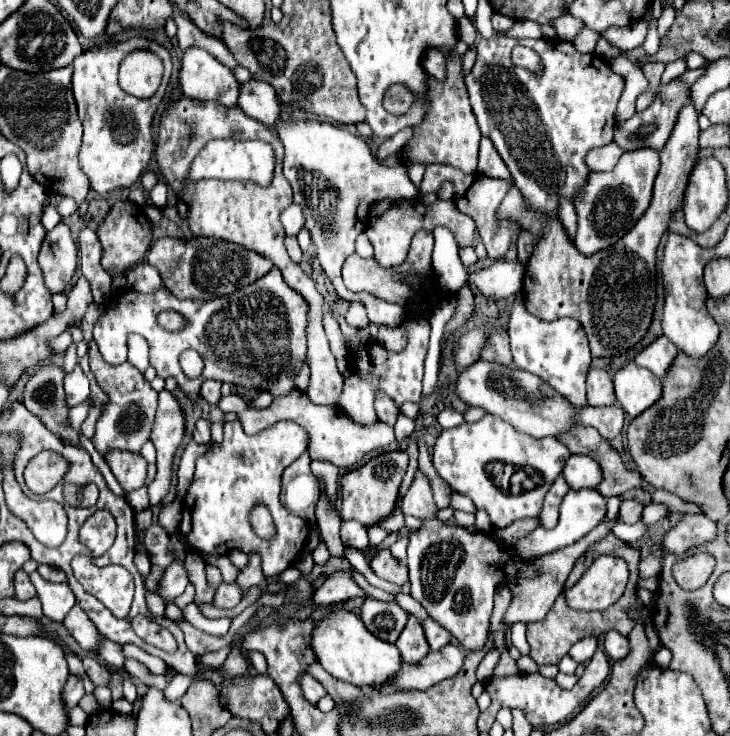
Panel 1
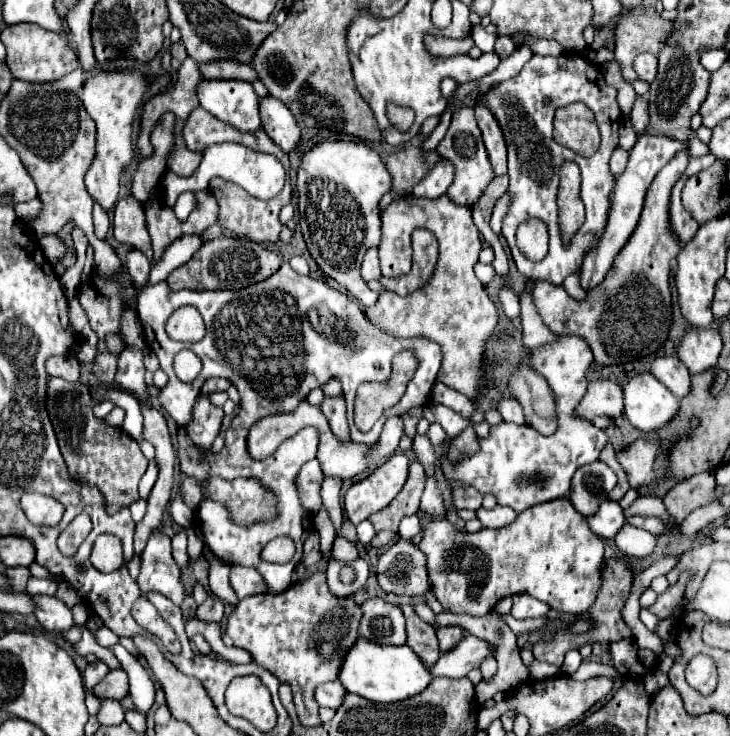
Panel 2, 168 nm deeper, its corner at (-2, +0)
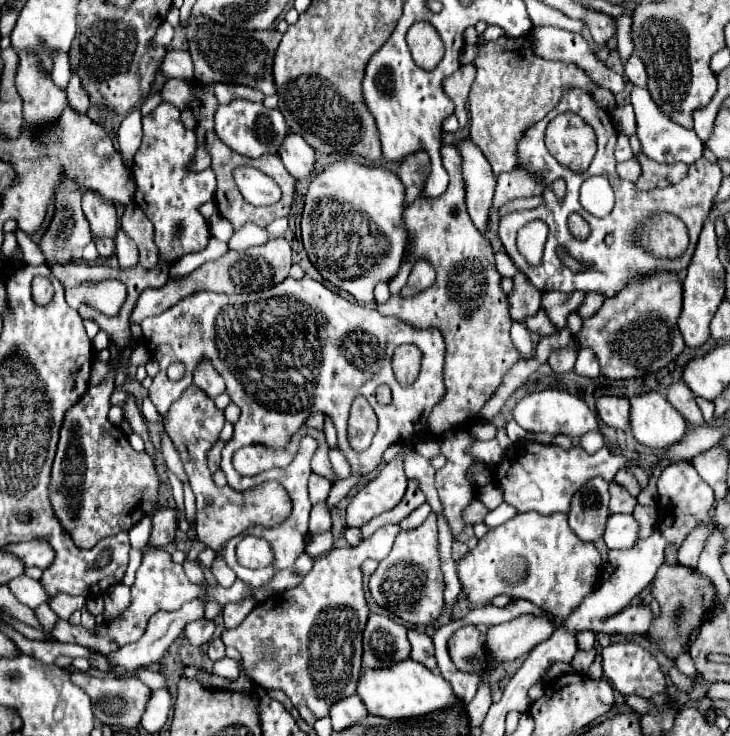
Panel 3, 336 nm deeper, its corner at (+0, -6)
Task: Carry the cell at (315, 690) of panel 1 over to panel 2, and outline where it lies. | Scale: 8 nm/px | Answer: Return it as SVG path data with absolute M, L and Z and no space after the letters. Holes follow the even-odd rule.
M339 680L321 684L315 690L315 700L319 702L319 706L325 706L325 708L331 708L331 710L337 710L345 696L347 696L347 690L343 688L343 684Z

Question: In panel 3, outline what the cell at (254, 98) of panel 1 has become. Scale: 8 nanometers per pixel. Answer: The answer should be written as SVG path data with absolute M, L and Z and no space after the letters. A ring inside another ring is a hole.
M289 132L279 148L279 156L285 164L285 168L295 176L295 178L305 178L311 168L313 168L313 160L315 160L315 150L299 136Z

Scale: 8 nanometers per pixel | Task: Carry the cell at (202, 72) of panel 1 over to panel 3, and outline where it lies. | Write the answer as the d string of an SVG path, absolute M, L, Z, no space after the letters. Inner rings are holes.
M235 98L231 104L219 104L215 112L215 134L233 150L237 150L243 156L257 158L261 154L275 154L287 136L289 128L285 124L283 114L273 108L265 108L259 102L251 102L245 98Z

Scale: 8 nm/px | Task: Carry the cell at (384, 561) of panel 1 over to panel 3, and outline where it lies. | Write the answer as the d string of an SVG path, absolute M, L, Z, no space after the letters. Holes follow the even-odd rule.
M435 512L415 530L399 532L391 554L379 562L379 568L369 580L369 590L373 600L399 616L407 624L429 624L433 622L443 608L443 574L439 568L437 554L437 516Z

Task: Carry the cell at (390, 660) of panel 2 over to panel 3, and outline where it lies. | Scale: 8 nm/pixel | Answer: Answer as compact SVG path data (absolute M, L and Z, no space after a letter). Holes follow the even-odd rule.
M411 658L391 664L389 668L363 668L357 684L357 696L361 698L369 714L383 718L415 718L429 714L431 710L449 708L457 702L457 696L441 674L433 674Z

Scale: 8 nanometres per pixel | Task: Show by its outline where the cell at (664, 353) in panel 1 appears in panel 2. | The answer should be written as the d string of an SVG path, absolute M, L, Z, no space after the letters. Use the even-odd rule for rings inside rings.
M677 356L657 358L651 366L651 374L659 382L663 382L677 398L687 396L689 386L691 386L691 376L689 376L689 370L685 368L685 364L681 364L681 360Z

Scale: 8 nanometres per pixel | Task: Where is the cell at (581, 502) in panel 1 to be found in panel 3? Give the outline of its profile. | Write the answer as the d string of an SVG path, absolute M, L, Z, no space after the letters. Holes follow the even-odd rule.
M611 514L607 518L603 540L605 540L607 548L627 548L627 546L635 544L637 530L639 530L639 524L635 522L633 516L629 516L629 514Z

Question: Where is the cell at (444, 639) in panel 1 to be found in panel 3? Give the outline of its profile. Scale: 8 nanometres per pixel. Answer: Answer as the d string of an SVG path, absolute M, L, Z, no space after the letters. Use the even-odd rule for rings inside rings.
M463 626L459 628L447 642L449 656L453 664L463 672L475 672L475 674L487 674L491 664L487 662L485 650L483 650L483 636L475 626Z

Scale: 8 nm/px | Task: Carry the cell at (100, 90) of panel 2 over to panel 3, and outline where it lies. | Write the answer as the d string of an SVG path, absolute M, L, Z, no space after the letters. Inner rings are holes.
M87 190L81 200L83 200L83 212L91 224L91 232L95 236L113 238L119 224L115 204L95 190Z

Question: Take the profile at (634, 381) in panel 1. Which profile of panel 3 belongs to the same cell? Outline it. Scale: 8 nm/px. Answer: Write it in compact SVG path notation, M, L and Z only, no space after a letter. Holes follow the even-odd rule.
M659 392L631 398L629 428L635 440L649 448L663 448L679 442L687 430L685 418Z

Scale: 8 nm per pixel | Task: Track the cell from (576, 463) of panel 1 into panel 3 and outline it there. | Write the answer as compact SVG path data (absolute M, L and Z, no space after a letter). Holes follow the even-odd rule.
M603 478L585 482L571 500L569 526L585 542L597 542L603 536L609 516L609 492Z

